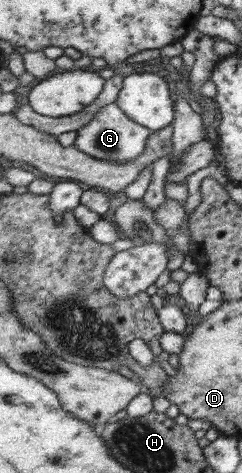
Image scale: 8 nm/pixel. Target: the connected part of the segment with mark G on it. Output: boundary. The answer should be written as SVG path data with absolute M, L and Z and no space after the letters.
M117 102L109 103L89 122L84 129L78 131L75 142L76 149L97 159L109 163L133 163L148 150L148 141L154 131L139 123L133 122Z

